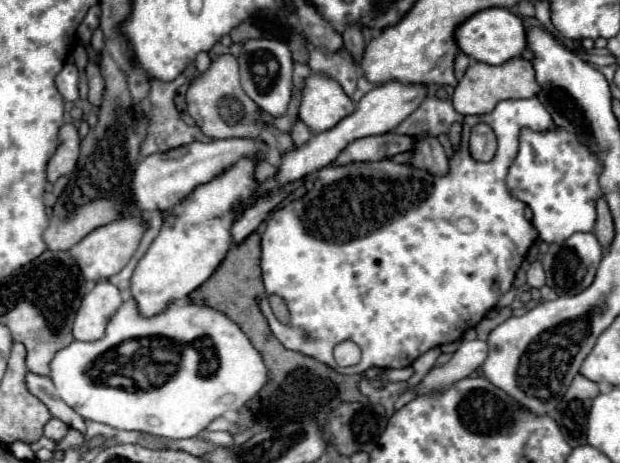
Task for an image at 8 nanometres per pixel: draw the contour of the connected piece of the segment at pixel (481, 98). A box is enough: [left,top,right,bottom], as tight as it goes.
[452,58,538,116]

